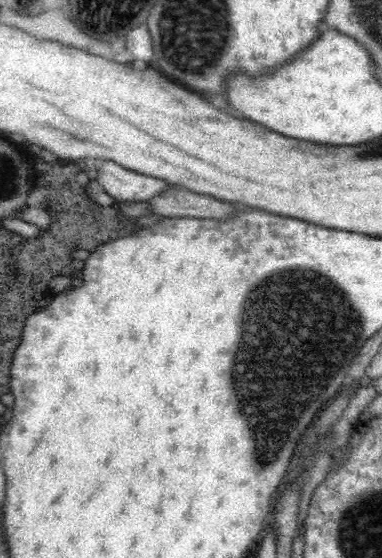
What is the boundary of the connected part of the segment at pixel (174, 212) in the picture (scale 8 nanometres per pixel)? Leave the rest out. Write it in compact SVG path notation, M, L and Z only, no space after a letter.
M167 185L161 195L151 197L145 204L149 204L151 213L171 217L193 216L197 219L207 219L208 216L227 215L231 211L231 203L193 193L180 185Z

